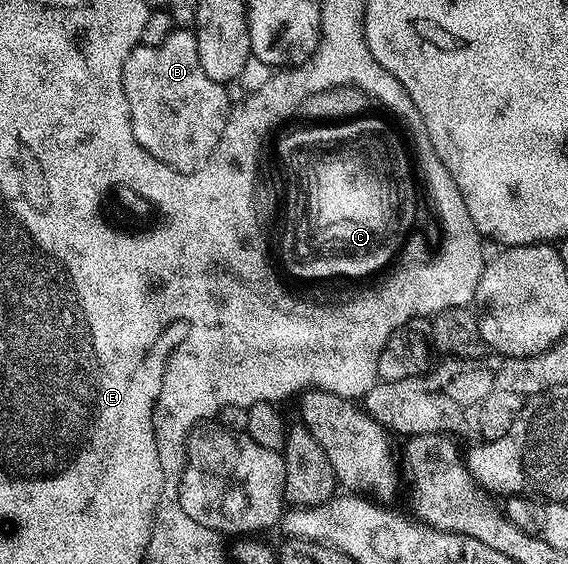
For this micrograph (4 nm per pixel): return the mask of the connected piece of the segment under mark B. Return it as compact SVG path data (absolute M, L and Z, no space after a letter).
M175 30L160 46L139 44L128 54L122 77L136 142L152 158L178 172L192 173L205 168L224 134L232 99L226 93L227 85L204 74L197 35L190 30Z

